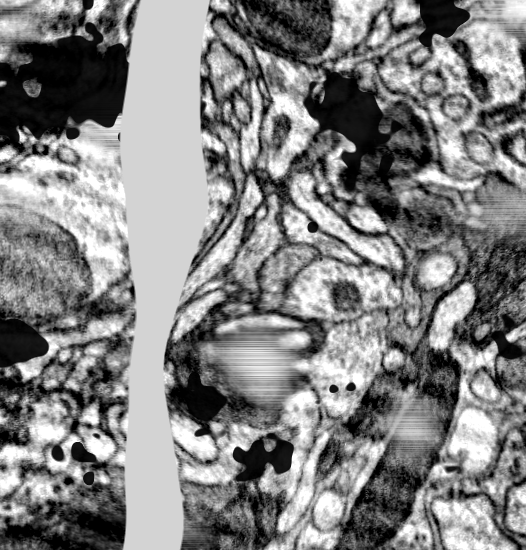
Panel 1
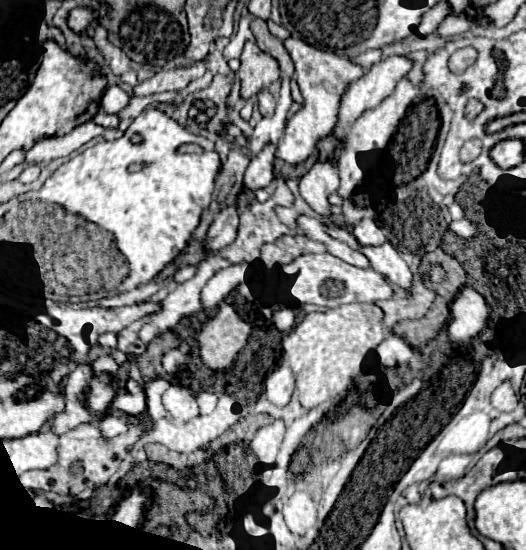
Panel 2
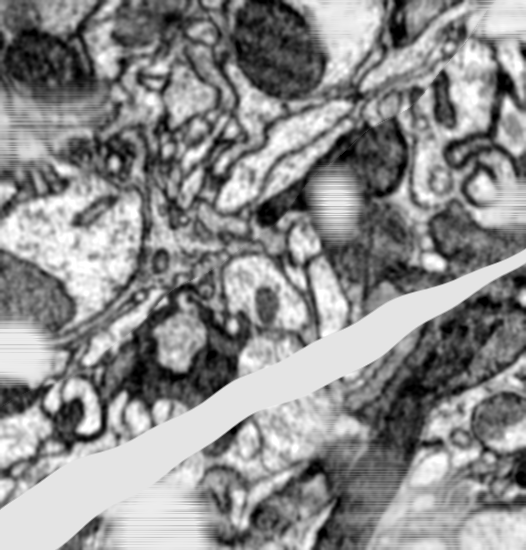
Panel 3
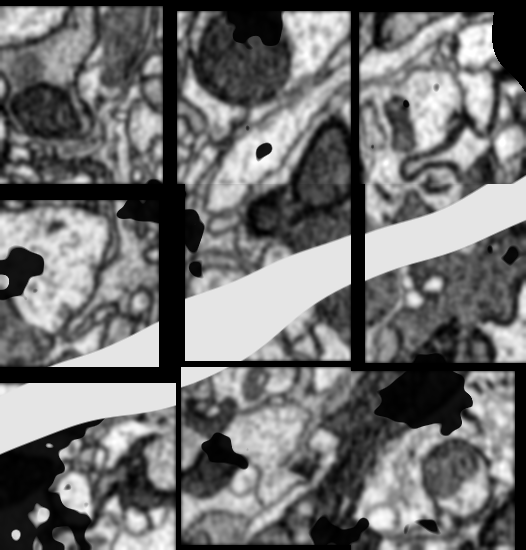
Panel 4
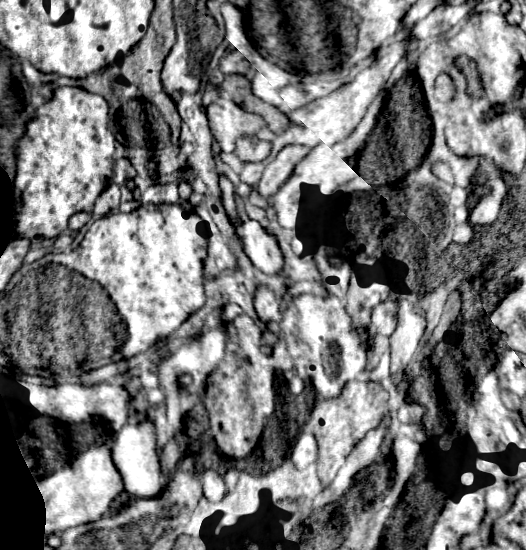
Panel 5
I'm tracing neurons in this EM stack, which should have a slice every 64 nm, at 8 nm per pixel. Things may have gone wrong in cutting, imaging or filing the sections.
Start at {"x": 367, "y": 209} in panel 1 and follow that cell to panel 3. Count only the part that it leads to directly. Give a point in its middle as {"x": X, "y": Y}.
{"x": 304, "y": 243}

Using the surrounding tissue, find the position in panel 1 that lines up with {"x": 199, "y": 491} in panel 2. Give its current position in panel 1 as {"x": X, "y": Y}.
{"x": 238, "y": 530}

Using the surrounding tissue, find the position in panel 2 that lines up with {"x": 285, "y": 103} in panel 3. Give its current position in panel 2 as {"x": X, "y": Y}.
{"x": 341, "y": 60}

